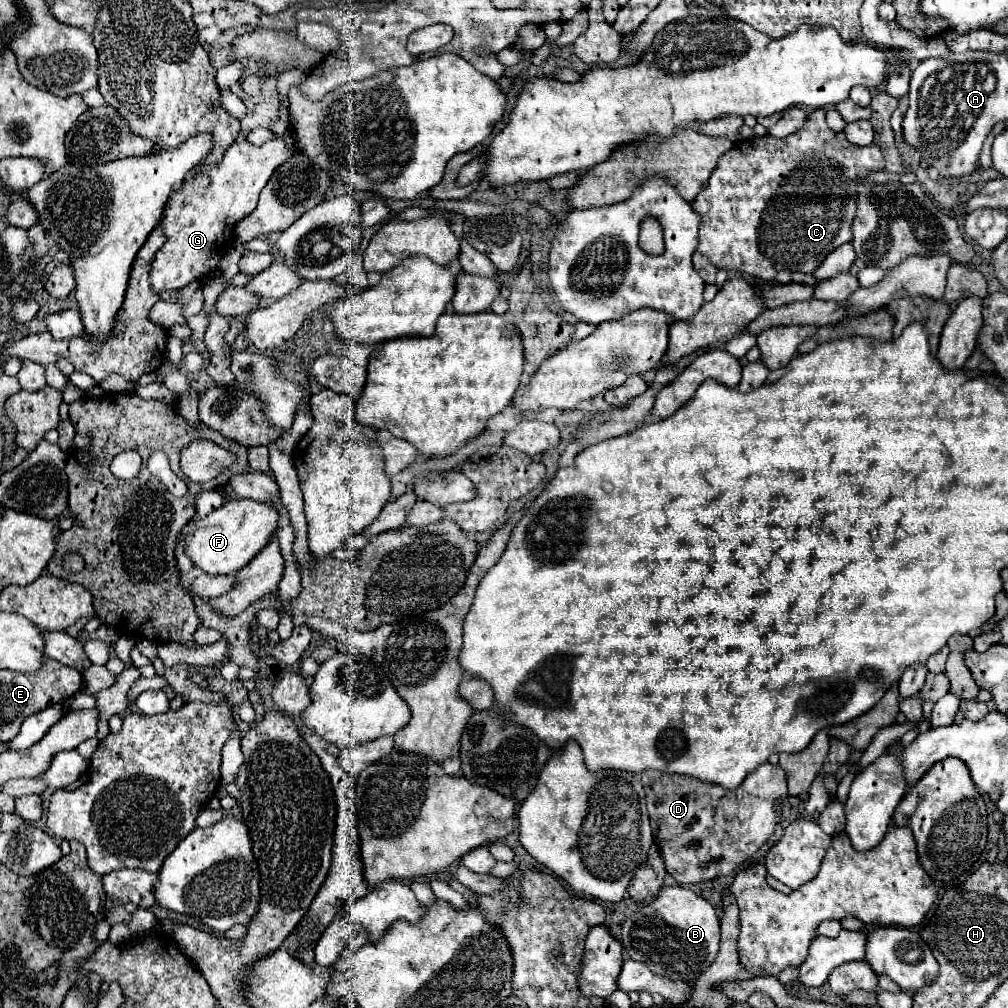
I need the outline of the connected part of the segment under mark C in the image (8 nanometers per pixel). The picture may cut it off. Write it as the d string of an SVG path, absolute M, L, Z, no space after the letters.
M822 108L810 112L804 120L804 128L786 138L766 134L736 142L734 148L718 160L708 186L694 200L694 210L702 216L700 244L692 258L694 268L706 284L714 284L718 270L748 274L764 282L774 280L780 270L814 274L832 250L852 240L852 222L858 206L856 186L866 174L882 168L882 150L876 144L854 146L846 140L844 132L832 132L826 126Z

